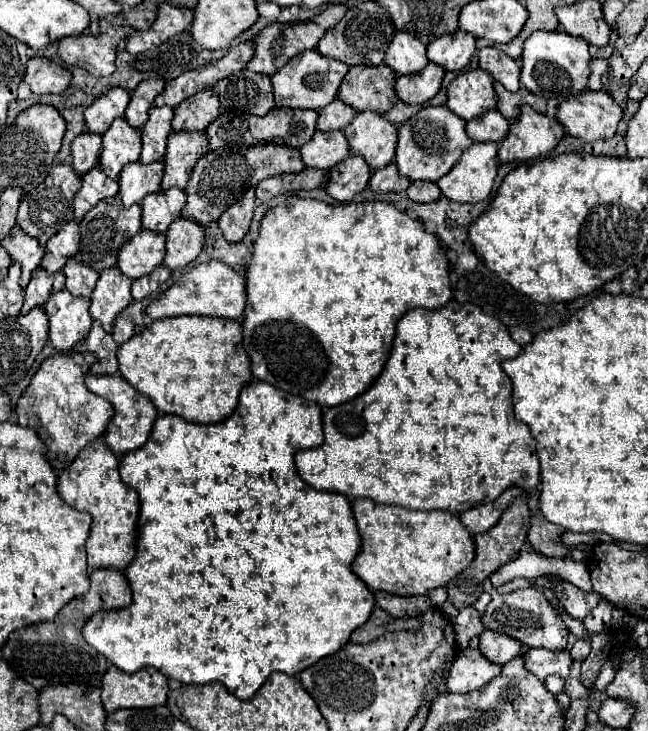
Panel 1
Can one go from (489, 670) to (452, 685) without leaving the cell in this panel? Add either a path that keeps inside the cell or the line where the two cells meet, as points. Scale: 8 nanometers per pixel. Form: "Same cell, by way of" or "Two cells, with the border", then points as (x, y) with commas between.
Same cell, by way of (470, 669)

